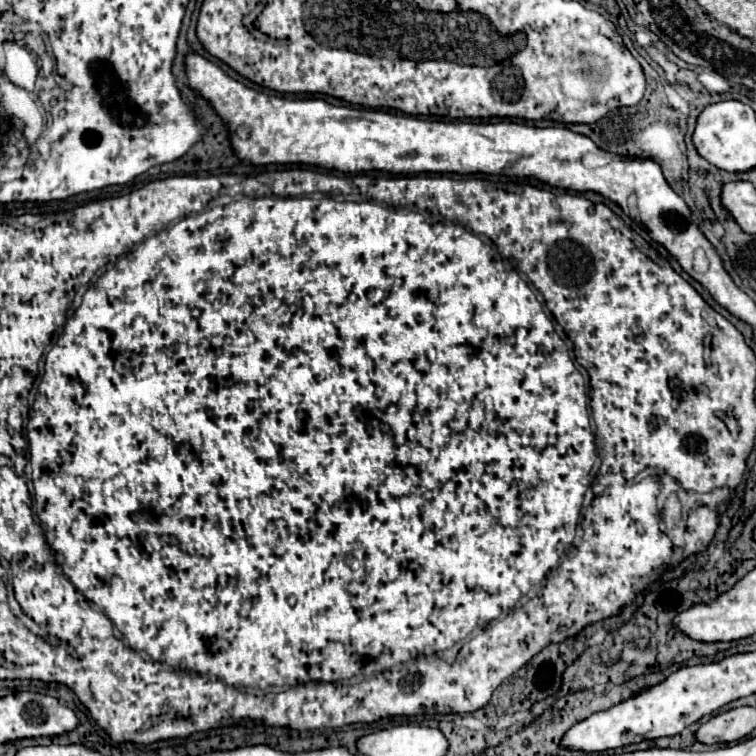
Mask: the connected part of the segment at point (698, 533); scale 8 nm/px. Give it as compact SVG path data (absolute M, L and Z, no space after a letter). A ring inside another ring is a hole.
M698 506L694 508L687 520L686 552L684 556L696 554L700 550L706 550L706 546L710 544L714 532L718 526L718 512Z

